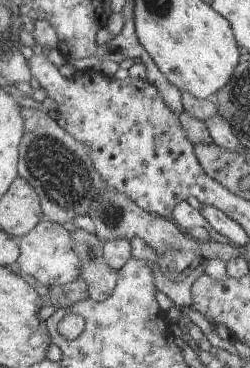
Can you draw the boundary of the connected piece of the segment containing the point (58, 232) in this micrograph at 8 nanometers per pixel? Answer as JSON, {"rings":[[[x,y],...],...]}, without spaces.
{"rings":[[[44,218],[30,233],[19,238],[21,255],[18,260],[18,268],[20,271],[33,276],[39,283],[48,288],[64,286],[80,278],[82,265],[85,262],[76,252],[71,234],[72,232],[66,230],[64,226],[58,226],[58,223]]]}

